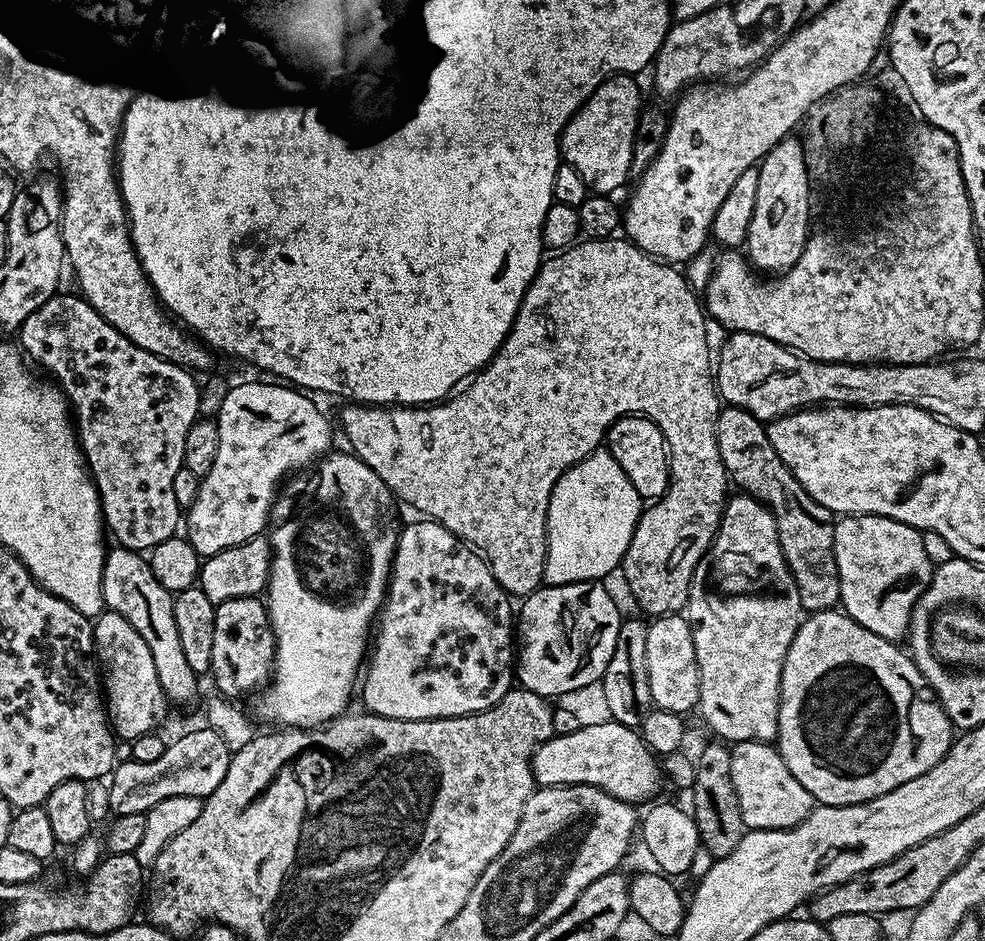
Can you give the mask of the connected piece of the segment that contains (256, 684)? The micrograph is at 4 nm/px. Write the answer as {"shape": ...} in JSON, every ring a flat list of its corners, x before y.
{"shape":[[255,596,232,598,216,605,214,614,214,658,210,679,216,683,215,691,219,695,233,701,239,701,239,696,259,693,269,683,276,662,276,635,272,632,272,623,263,599]]}

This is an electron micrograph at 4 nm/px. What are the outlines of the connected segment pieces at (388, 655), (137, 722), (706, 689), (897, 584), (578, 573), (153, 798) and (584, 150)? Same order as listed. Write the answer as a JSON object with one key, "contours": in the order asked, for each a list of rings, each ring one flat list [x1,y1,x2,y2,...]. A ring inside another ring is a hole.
{"contours":[[[427,518,417,519,417,524,412,524,403,529,400,533,400,538,396,543,396,556,392,560,392,579,388,585,388,599,385,600,383,608,380,610,378,617,378,623,374,628,374,643,370,648,370,655,366,660,366,671,362,676,362,688,364,684,364,704,369,713,373,716,385,716,386,718,398,718,399,720,433,720,434,718,450,718,451,716,469,716,475,712,481,712,487,708,493,708,505,694,508,693,514,687,514,604,510,599,507,592,504,591,504,587,498,582,498,578,494,578,492,568,489,566,488,561,484,559,483,555,472,545,464,543,459,540,453,532,443,528,441,524,437,524,434,520]],[[104,610,94,620,92,637,96,643,96,658,99,671,102,673,102,692,106,697,106,711,112,725,113,733,121,741,137,740,140,736,146,736,157,731,156,728,164,720,164,715,170,709,170,701,164,695,162,686,158,682,158,670,154,670,154,658,150,658,150,649,146,647,146,641,126,618,111,610]],[[733,495,724,505,724,517,720,519,716,537,694,570,686,605,686,619,694,638,694,654,700,671,698,713,708,723,709,730,720,735,717,737,721,741,775,741,782,666,804,615,798,586,778,542,774,514,750,495]],[[844,516,836,521,834,554,840,579,839,607,844,615,882,638,893,642,903,641,908,620,912,617,912,608,927,590,934,571,930,558,926,558,920,529,885,516]],[[601,446,560,475,550,494,546,518,548,553,544,584,603,581,624,563,624,555,640,521,642,501,622,466]],[[201,726,193,732,188,732,185,736,180,736,176,741,169,743,164,749,162,758,154,758,154,762,138,762,130,759,117,763,116,767,110,773,112,785,108,788,108,804,112,807,111,815,113,817,122,814,138,814,139,812,147,814,151,808,158,806,166,798,178,798,179,796,193,796,203,801,214,790,218,790,222,778,226,778,226,770,230,770,232,761,232,749,226,746,226,742,220,734,213,728]],[[617,74,605,80,572,115,560,135,563,163,574,166,596,194,616,194,630,180,634,134,642,111,640,88,632,80,635,79,628,74]]]}

